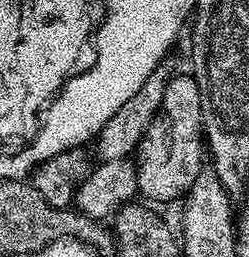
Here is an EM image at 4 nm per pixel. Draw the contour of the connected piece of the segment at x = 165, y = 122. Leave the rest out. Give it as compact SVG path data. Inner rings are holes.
M190 74L172 75L165 86L165 98L161 98L161 106L153 122L149 122L149 130L145 130L137 149L139 160L135 173L139 192L147 195L148 201L186 197L193 182L197 182L197 174L205 170L202 97L195 77Z

